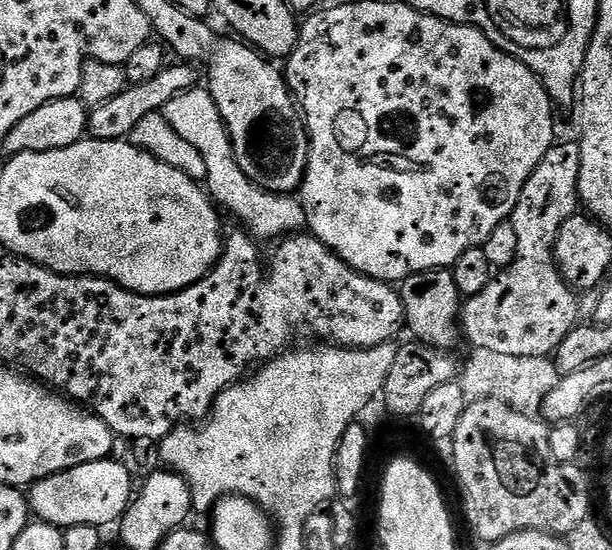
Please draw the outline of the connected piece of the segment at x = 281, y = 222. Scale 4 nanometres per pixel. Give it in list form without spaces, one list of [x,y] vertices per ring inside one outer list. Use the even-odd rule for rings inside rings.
[[[208,89],[184,90],[163,107],[163,113],[167,124],[171,124],[171,128],[175,128],[175,132],[187,140],[187,144],[194,146],[203,155],[203,161],[207,163],[207,190],[214,203],[221,208],[226,206],[254,238],[280,240],[306,229],[305,209],[300,197],[293,194],[271,194],[249,178],[249,173],[237,156],[221,109],[209,95]]]

